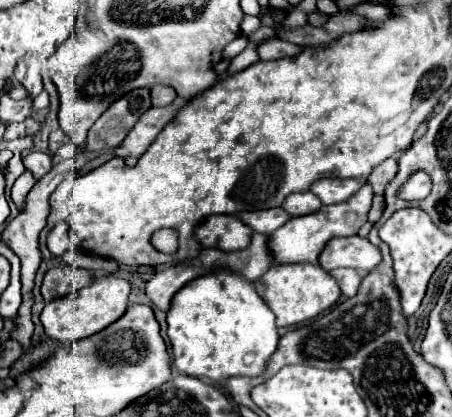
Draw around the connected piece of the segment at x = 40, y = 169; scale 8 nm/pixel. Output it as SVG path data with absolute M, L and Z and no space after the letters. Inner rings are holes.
M32 151L28 156L24 156L24 166L28 166L34 174L36 180L40 180L42 176L46 176L51 170L51 158L44 152Z

